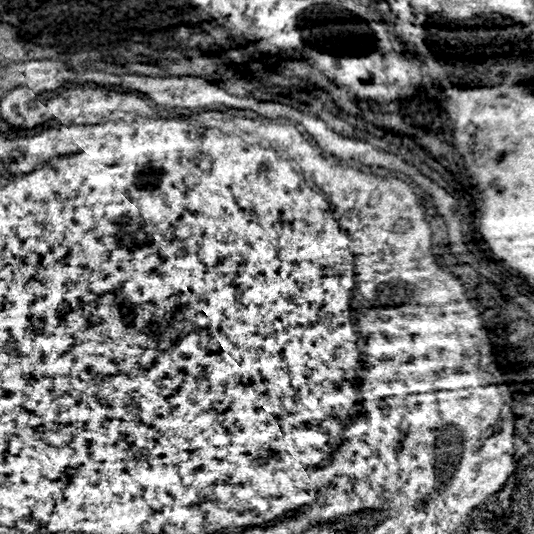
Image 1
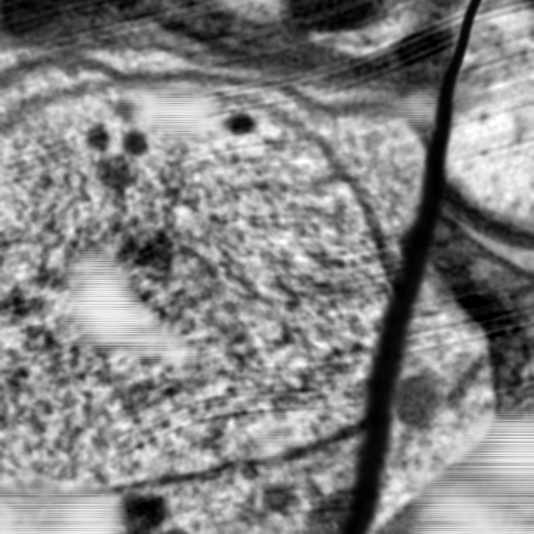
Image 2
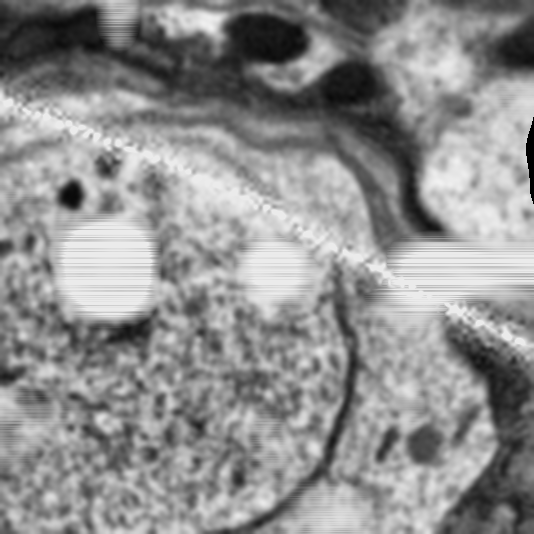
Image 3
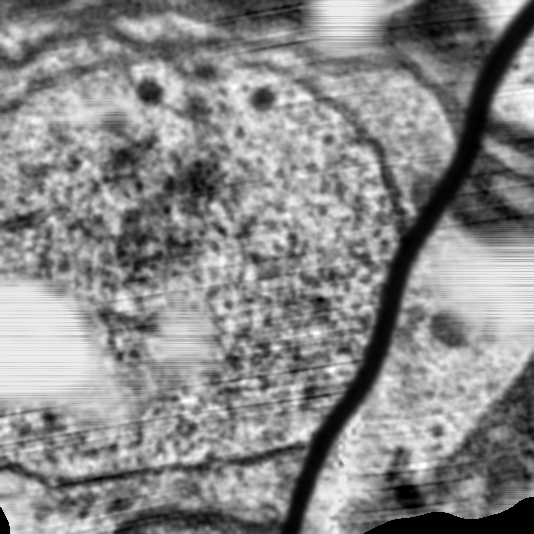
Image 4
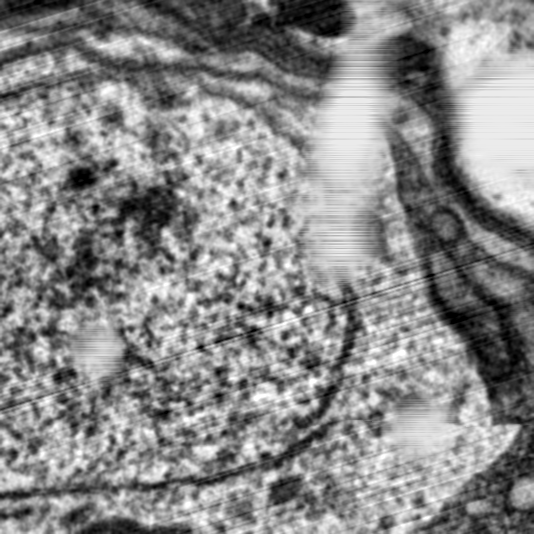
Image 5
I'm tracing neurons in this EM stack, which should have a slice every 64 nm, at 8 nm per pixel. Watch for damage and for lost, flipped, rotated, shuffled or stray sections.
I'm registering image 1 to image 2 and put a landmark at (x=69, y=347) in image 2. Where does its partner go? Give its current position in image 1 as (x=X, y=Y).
(x=72, y=393)

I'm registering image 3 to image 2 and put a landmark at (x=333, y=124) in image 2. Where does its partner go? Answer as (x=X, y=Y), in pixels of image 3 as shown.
(x=272, y=167)

